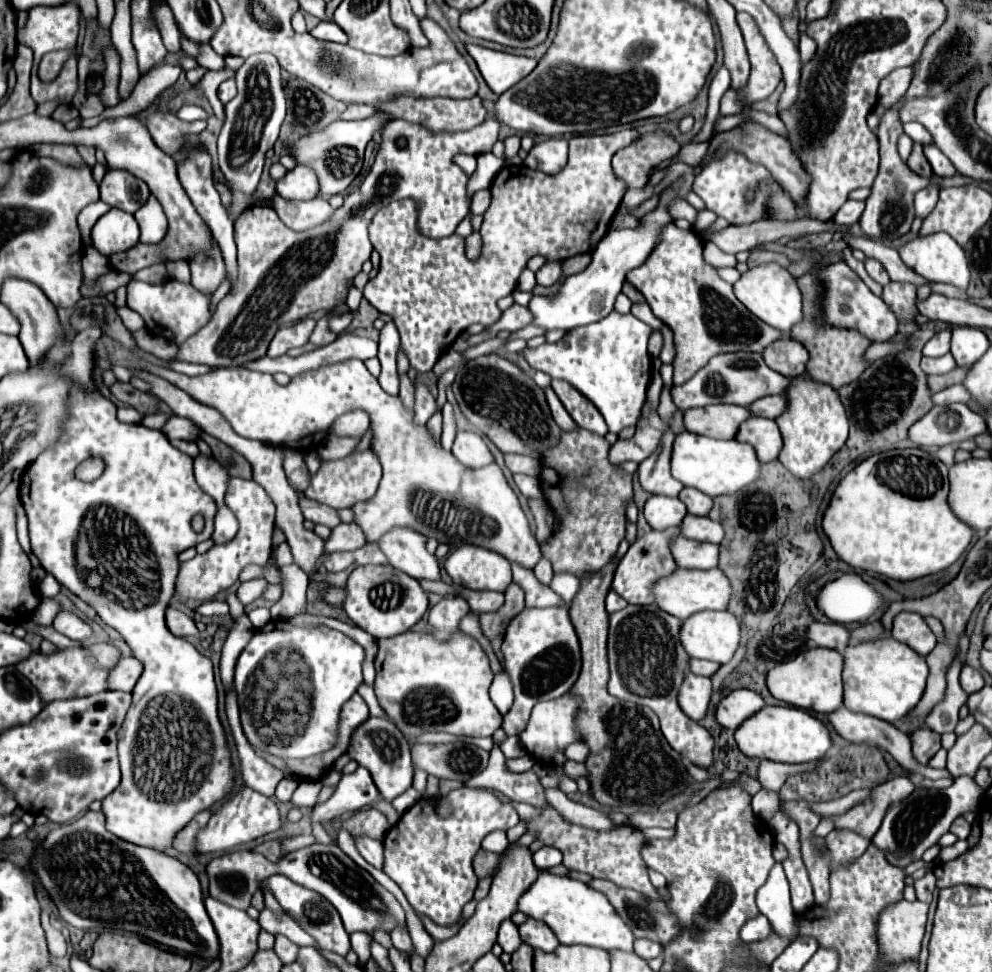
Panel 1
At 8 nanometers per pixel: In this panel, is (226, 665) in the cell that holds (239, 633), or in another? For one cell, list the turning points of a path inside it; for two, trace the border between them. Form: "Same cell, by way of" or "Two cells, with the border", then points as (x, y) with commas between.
Same cell, by way of (231, 649)

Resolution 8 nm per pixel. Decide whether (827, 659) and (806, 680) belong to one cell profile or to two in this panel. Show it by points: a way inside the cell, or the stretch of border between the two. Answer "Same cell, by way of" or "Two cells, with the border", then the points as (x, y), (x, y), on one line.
Same cell, by way of (814, 670)

